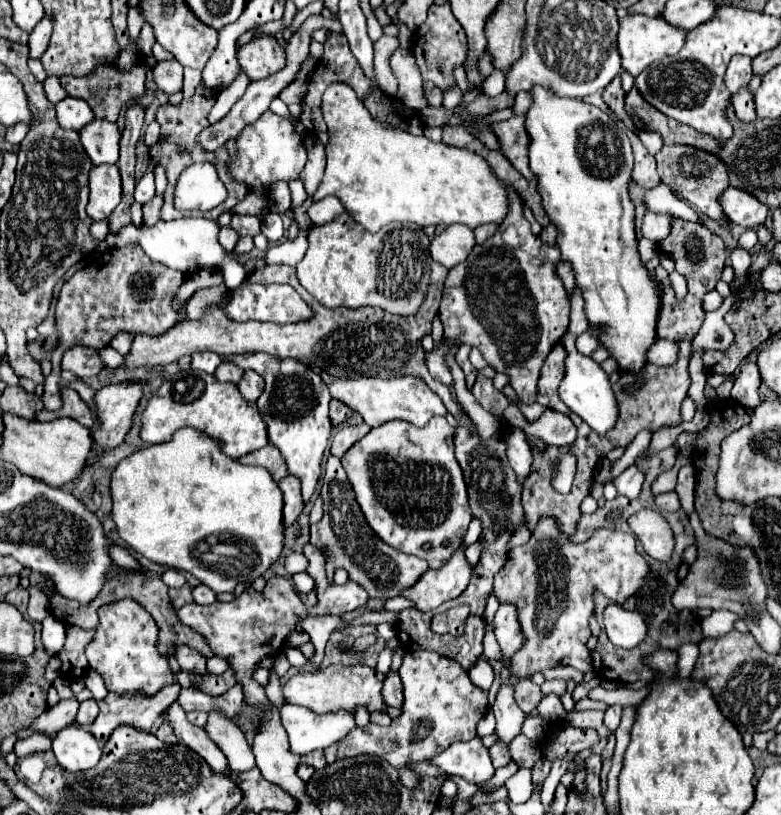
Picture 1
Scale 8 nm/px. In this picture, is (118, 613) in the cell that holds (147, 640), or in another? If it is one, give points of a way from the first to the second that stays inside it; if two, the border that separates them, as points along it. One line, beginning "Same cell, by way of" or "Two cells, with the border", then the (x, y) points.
Same cell, by way of (131, 625)

